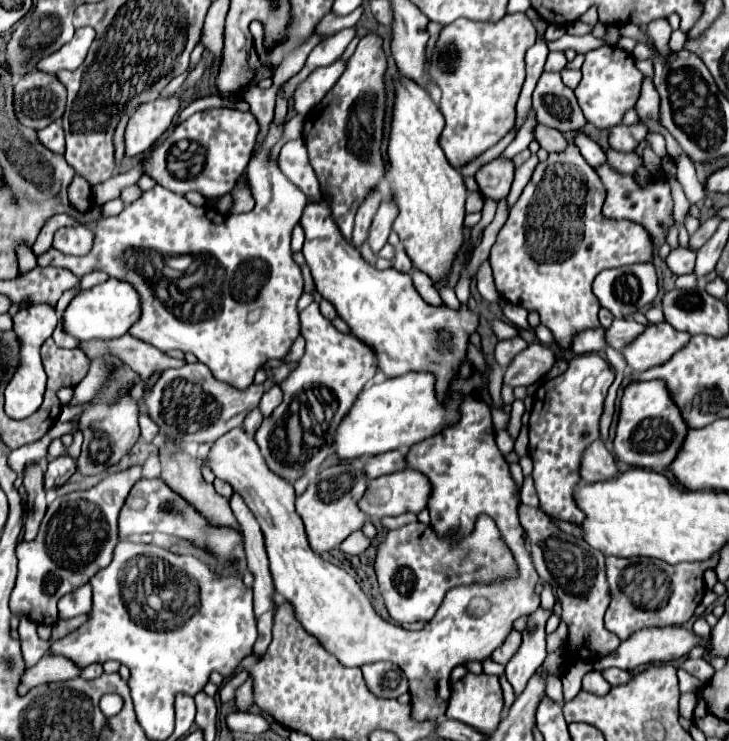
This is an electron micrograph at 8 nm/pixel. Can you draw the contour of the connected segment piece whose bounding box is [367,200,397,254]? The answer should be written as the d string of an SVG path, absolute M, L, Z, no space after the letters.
M383 200L373 218L373 224L369 228L369 238L367 238L367 244L371 246L373 254L377 254L385 246L395 216L397 216L397 206L391 200Z

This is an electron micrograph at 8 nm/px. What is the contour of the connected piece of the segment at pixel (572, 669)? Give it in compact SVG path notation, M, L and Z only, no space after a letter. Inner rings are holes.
M571 662L571 664L569 664L569 670L561 676L565 702L569 702L575 694L579 694L579 690L581 690L581 678L583 678L583 674L589 672L589 670L593 670L591 662Z

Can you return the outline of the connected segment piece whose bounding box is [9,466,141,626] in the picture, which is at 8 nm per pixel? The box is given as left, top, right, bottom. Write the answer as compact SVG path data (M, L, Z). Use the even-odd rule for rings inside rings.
M129 466L109 474L89 490L69 492L55 498L45 512L39 534L33 542L17 546L19 570L15 588L9 598L9 608L17 616L27 616L37 624L57 622L57 600L83 584L99 570L109 566L117 544L117 516L131 486L141 478L141 466ZM99 508L99 512L95 512Z

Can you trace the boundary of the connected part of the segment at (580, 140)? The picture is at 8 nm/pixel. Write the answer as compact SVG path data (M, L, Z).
M577 134L577 138L575 138L575 144L579 146L579 150L581 150L581 154L583 154L583 158L591 164L591 166L601 166L607 158L605 158L605 152L599 148L599 144L595 144L589 136L585 136L585 134Z

